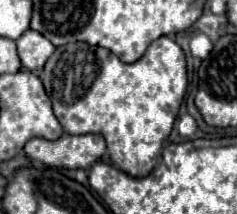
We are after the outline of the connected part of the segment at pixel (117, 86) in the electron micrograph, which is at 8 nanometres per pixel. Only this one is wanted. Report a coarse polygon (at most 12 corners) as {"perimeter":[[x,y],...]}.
{"perimeter":[[160,36],[124,64],[86,42],[38,70],[66,134],[102,134],[134,178],[158,164],[188,86]]}

